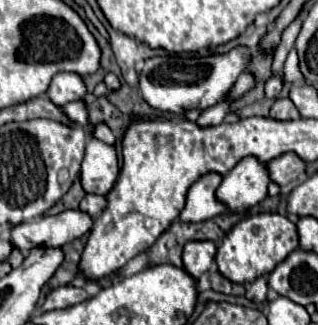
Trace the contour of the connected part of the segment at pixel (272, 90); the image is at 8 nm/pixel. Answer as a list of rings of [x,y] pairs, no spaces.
[[[270,77],[266,81],[266,97],[276,99],[280,95],[280,91],[282,91],[282,77]]]

